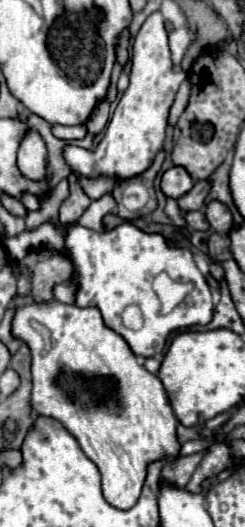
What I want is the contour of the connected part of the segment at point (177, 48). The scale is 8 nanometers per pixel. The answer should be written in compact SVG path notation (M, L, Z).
M176 28L170 32L170 50L172 50L172 60L180 62L182 54L186 52L190 44L190 32L188 28Z

